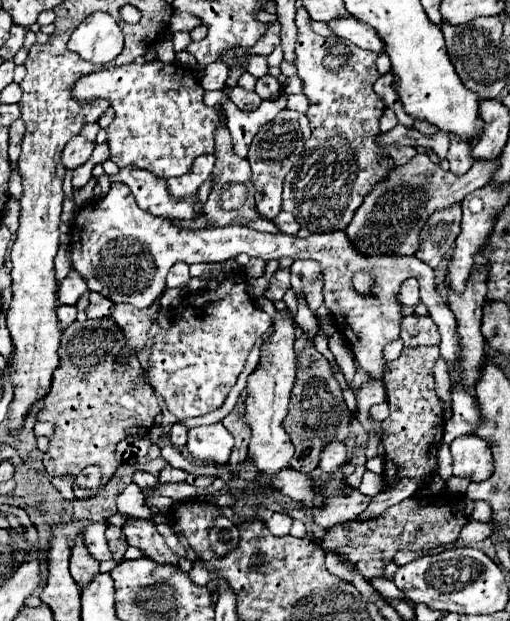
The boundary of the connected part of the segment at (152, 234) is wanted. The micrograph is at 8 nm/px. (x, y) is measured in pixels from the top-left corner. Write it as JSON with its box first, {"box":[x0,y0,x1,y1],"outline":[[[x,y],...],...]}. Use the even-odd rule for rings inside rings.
{"box":[70,183,462,381],"outline":[[[112,183],[104,199],[90,201],[78,211],[72,223],[70,247],[72,267],[80,271],[92,291],[98,291],[114,303],[130,303],[134,307],[150,307],[150,303],[160,297],[160,293],[166,289],[166,275],[178,261],[220,263],[236,257],[238,253],[248,253],[250,257],[260,257],[264,261],[282,257],[316,261],[324,269],[324,305],[334,315],[338,331],[350,341],[358,365],[372,379],[380,381],[388,365],[384,359],[384,347],[400,336],[402,305],[398,301],[398,291],[404,279],[416,277],[422,289],[422,303],[428,305],[428,315],[438,325],[442,337],[440,355],[450,369],[460,371],[462,347],[458,337],[458,321],[434,285],[434,269],[412,255],[362,255],[344,231],[312,233],[310,237],[300,239],[284,233],[260,233],[240,225],[196,231],[178,229],[164,217],[144,213],[134,203],[134,197],[124,183]],[[356,273],[372,273],[374,285],[370,287],[370,295],[360,295],[352,287],[352,277]]]}

